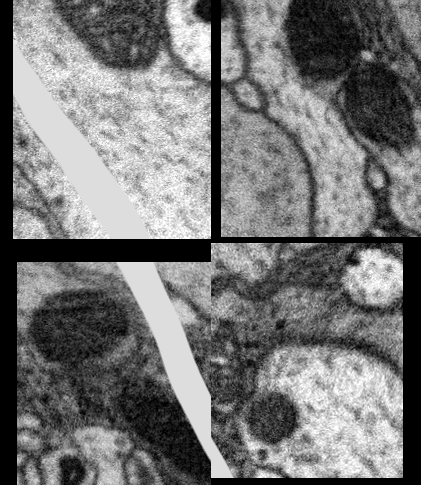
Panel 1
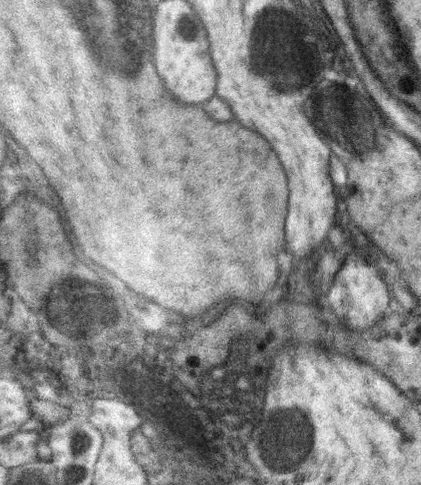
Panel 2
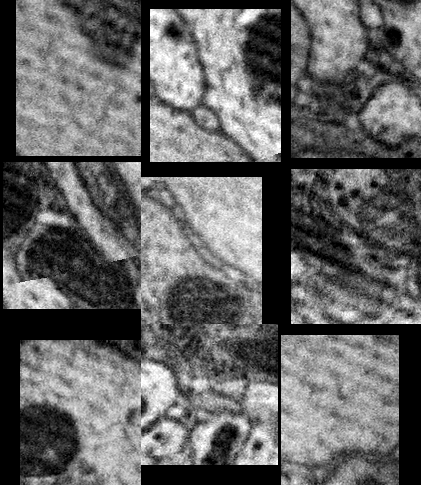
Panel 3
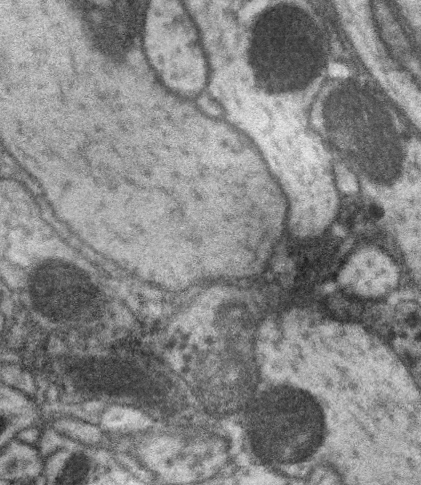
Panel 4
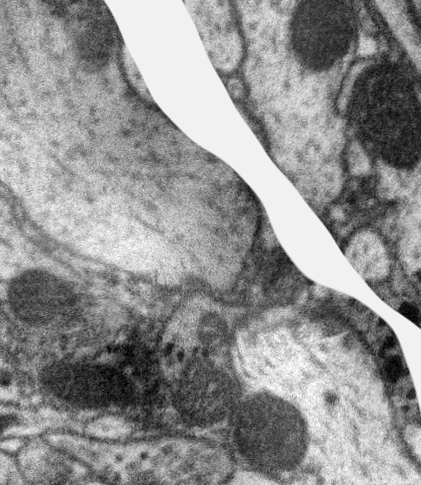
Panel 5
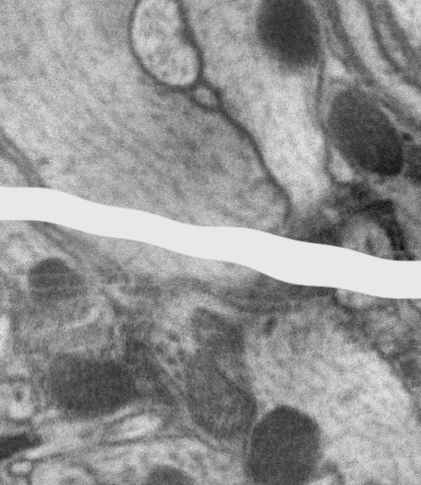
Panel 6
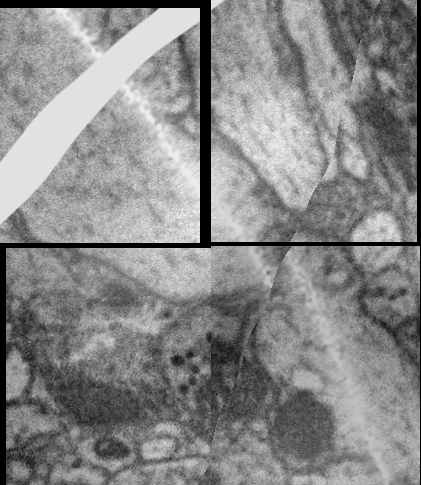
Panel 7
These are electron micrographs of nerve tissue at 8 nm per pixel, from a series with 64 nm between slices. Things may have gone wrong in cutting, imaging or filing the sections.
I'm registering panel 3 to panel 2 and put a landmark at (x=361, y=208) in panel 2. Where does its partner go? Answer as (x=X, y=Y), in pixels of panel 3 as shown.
(x=401, y=50)

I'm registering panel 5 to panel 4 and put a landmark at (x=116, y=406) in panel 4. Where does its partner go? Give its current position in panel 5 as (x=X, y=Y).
(x=95, y=416)

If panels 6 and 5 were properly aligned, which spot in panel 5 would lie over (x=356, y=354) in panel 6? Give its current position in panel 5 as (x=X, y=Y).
(x=338, y=350)

